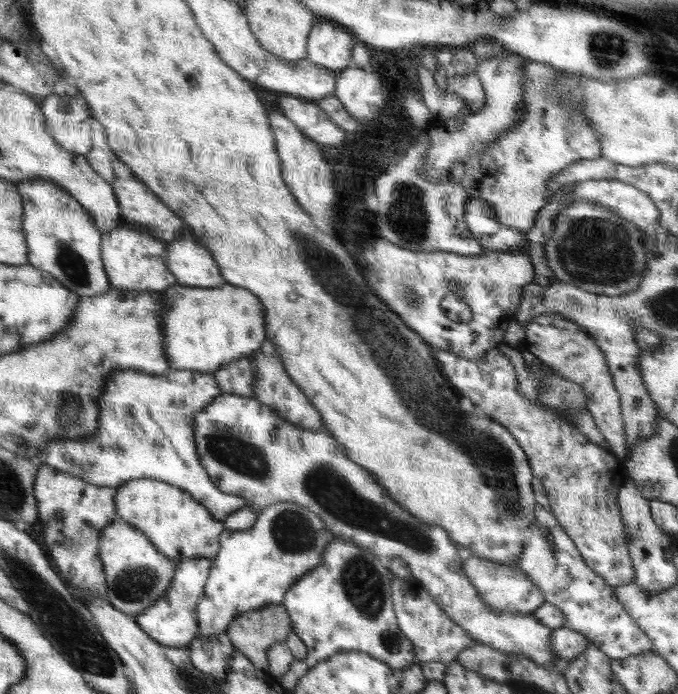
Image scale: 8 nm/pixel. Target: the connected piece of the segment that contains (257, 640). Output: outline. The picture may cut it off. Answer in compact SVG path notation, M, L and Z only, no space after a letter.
M272 604L264 608L243 612L241 615L234 617L230 621L229 629L226 629L226 634L233 648L246 655L252 664L266 671L270 670L267 650L274 644L284 642L292 632L292 621L283 604Z

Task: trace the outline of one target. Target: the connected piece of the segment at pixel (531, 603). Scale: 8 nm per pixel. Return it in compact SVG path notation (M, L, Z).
M465 554L462 569L464 569L470 583L480 593L482 601L499 611L530 615L545 601L541 590L520 567L495 564L490 560Z

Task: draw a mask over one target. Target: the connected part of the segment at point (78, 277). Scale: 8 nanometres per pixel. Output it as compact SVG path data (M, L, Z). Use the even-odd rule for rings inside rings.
M26 180L17 183L23 204L23 229L28 247L28 262L40 270L49 272L54 278L79 297L98 296L107 293L110 281L101 257L101 232L94 226L90 214L78 200L70 196L64 188L46 180Z

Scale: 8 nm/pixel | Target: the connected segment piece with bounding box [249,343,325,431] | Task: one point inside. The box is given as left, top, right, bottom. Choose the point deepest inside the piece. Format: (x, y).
(274, 387)

